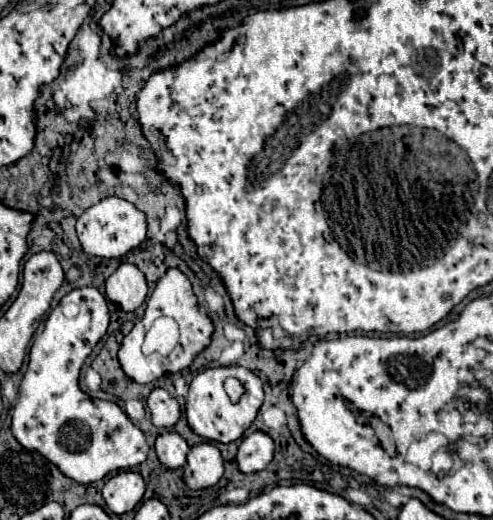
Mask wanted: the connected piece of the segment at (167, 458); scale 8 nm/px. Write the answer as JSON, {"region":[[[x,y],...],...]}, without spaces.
{"region":[[[165,432],[165,434],[159,434],[159,436],[157,436],[155,450],[157,450],[159,462],[161,462],[165,468],[175,470],[175,468],[181,468],[181,466],[185,464],[189,446],[187,446],[187,442],[185,442],[179,434],[175,434],[175,432]]]}

